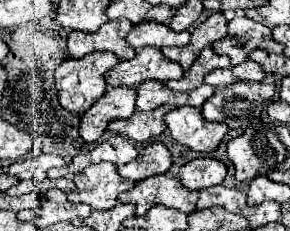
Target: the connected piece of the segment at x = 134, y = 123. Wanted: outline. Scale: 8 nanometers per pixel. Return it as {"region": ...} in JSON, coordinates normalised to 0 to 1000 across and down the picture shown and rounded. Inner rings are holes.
{"region":[[[590,450],[548,459],[548,468],[514,476],[514,485],[479,485],[472,476],[459,502],[445,502],[431,519],[390,519],[390,528],[376,528],[376,571],[410,580],[410,589],[424,589],[438,606],[493,623],[514,597],[548,589],[569,563],[562,502],[576,485],[590,485],[590,476],[597,476]]]}

